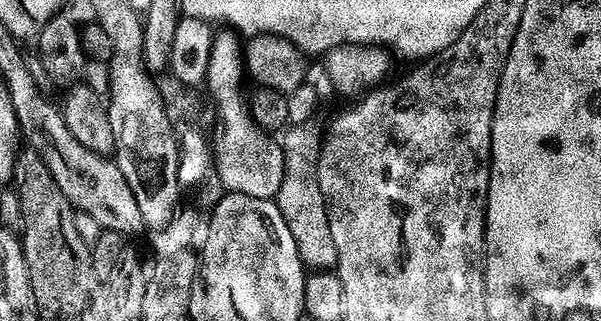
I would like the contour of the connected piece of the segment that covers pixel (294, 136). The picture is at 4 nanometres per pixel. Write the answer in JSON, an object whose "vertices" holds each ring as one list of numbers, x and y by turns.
{"vertices":[[306,121,289,125,283,131,284,175,274,201,282,212,282,220,286,220,286,228,290,228,290,236,294,236,294,244,298,244,298,256,305,267,312,272,328,272,336,265,336,249,328,231,328,213,316,179,322,130,312,125,311,121]]}

